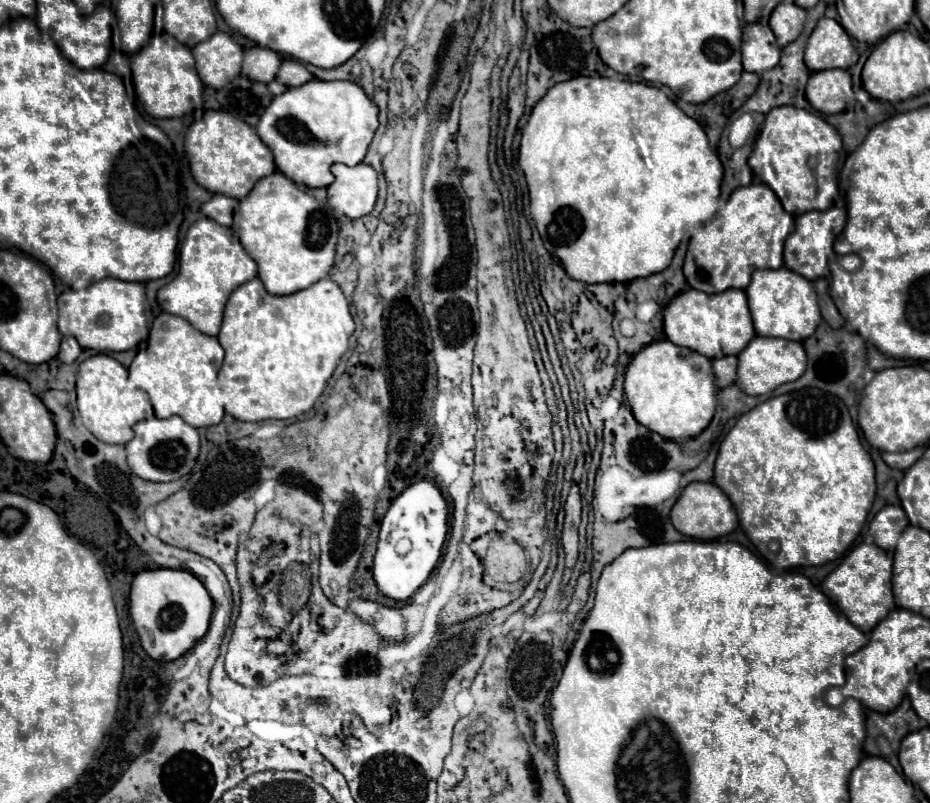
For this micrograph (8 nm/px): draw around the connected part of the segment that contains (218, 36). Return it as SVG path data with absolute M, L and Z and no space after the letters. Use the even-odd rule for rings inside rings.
M214 33L194 49L196 71L204 85L212 89L226 87L242 69L242 47L228 33Z

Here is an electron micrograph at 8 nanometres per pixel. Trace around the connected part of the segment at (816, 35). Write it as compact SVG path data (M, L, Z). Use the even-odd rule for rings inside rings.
M822 17L812 31L806 51L804 63L810 71L824 69L848 69L859 59L857 50L852 45L852 39L844 31L844 27L828 17Z

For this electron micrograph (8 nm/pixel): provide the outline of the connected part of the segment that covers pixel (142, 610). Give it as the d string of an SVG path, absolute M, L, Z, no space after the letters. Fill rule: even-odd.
M148 569L132 581L130 615L144 651L156 661L174 661L190 651L206 635L212 607L202 581L184 569Z

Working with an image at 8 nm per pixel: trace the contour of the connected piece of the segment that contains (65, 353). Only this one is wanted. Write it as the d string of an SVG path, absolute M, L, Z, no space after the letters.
M64 337L64 339L62 339L60 353L58 353L58 359L60 359L62 363L74 363L80 353L82 353L82 347L76 343L74 337Z

